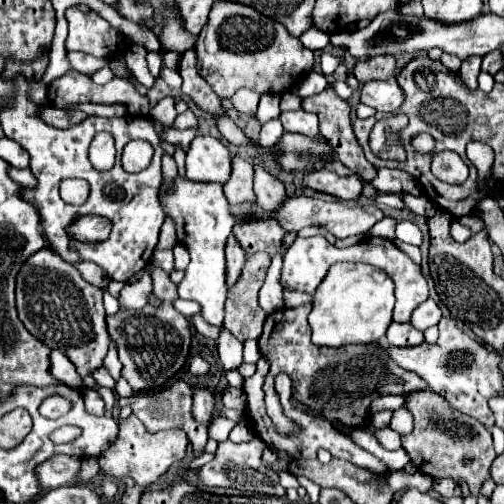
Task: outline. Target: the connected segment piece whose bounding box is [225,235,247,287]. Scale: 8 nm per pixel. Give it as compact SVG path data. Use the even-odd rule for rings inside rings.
M233 235L227 239L225 253L227 253L227 285L231 287L237 281L237 277L239 277L239 273L243 269L243 263L247 259L247 255L245 255L243 247L239 245L239 241Z

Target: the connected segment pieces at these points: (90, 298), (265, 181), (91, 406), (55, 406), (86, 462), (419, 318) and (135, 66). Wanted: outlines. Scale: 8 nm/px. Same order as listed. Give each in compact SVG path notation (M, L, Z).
M49 247L39 249L39 253L33 253L23 263L23 269L19 269L15 297L17 313L25 329L47 347L65 353L81 377L103 365L111 343L105 329L103 291L87 283L71 263L63 261Z
M255 167L255 195L259 207L269 213L273 213L273 209L283 205L283 201L287 199L283 183L269 175L263 167Z
M85 389L85 391L83 391L83 399L85 399L85 409L87 409L87 413L91 413L91 415L103 415L105 403L103 403L103 399L99 397L99 393L95 393L93 389Z
M53 395L53 397L47 397L41 407L39 407L39 413L43 417L49 417L49 419L57 419L61 417L63 413L67 413L71 409L71 403L65 399L65 397L59 397L59 395Z
M87 457L82 460L78 480L87 483L100 472L100 466L96 457Z
M433 299L423 301L413 313L411 313L411 325L425 331L431 325L437 325L441 319L441 309L437 307L437 303Z
M131 45L129 51L125 53L127 67L133 71L133 75L135 75L147 89L151 89L153 83L155 83L155 79L153 79L153 75L151 75L149 69L147 69L145 57L147 57L147 49L145 49L143 45Z

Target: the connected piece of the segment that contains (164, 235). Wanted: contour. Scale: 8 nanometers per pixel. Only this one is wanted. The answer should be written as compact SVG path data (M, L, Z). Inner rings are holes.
M165 215L165 223L161 227L161 237L159 237L159 245L157 249L171 249L177 243L177 235L175 235L175 221Z

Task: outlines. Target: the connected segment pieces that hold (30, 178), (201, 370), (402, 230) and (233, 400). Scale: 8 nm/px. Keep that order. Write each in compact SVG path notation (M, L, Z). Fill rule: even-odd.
M9 169L9 175L17 181L17 183L21 183L25 189L35 189L37 187L37 179L35 179L35 175L31 173L31 169Z
M193 355L191 363L189 363L189 371L197 377L205 377L205 375L209 375L209 363L199 359L199 355Z
M401 221L397 223L397 239L411 243L411 245L421 245L421 231L417 229L417 225L409 223L409 221Z
M227 386L222 396L222 402L226 408L242 408L247 406L246 394L242 389Z

